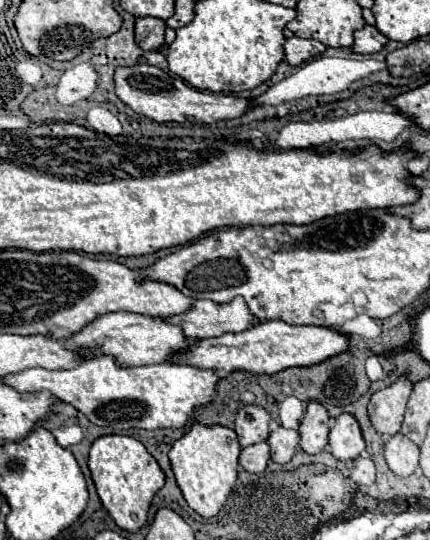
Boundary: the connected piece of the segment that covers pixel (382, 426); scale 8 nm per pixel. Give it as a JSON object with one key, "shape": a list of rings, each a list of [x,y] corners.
{"shape":[[[401,376],[397,382],[393,382],[383,390],[377,390],[371,396],[367,414],[375,432],[389,438],[401,430],[401,422],[403,422],[403,414],[405,414],[405,406],[411,390],[413,390],[413,382]]]}

